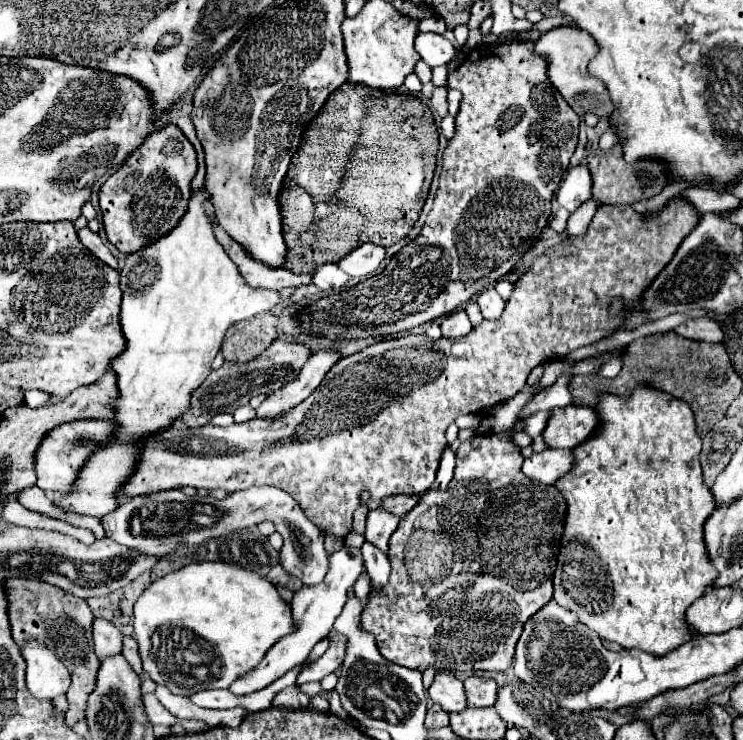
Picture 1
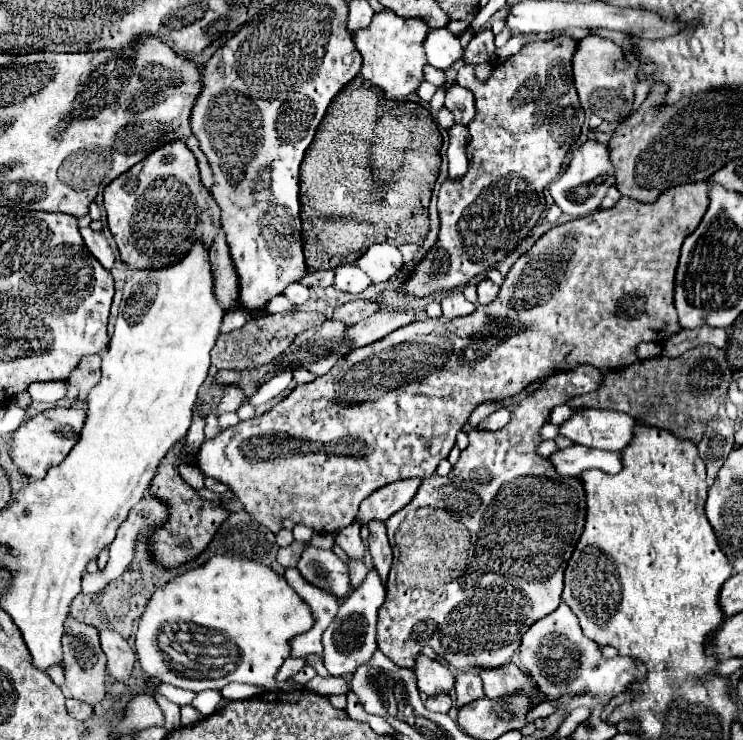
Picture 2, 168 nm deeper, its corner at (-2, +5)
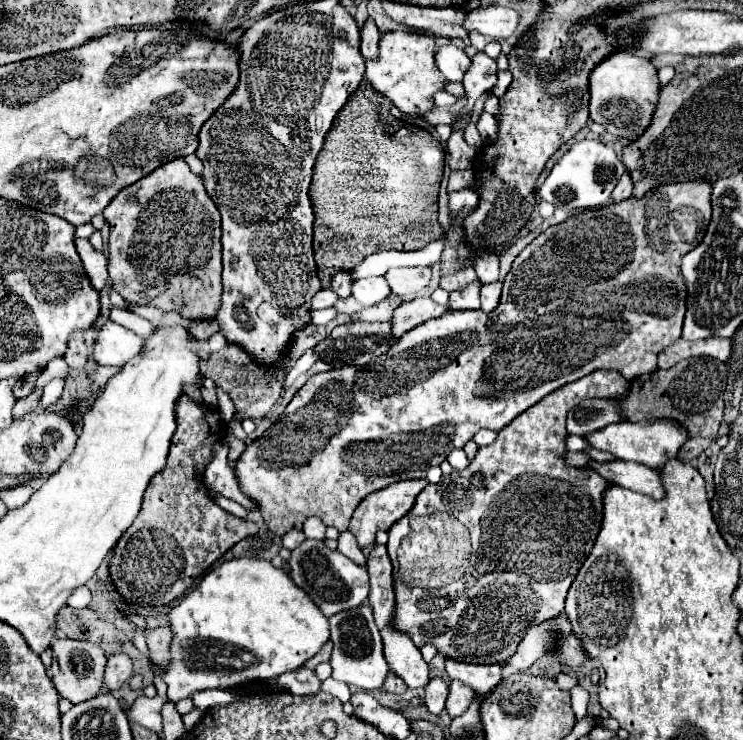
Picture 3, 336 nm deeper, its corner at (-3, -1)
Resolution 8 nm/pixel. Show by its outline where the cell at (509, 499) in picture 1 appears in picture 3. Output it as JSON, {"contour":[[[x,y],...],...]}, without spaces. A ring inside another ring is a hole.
{"contour":[[[595,370],[589,376],[583,376],[581,380],[573,382],[573,384],[567,384],[565,388],[561,388],[557,392],[551,392],[549,396],[545,396],[545,400],[539,400],[539,404],[529,408],[529,412],[523,412],[521,416],[517,416],[517,420],[513,420],[513,424],[507,424],[497,434],[497,440],[493,444],[481,446],[477,450],[475,458],[471,460],[471,464],[465,470],[455,470],[451,474],[445,474],[437,484],[427,484],[427,488],[421,490],[421,494],[415,500],[415,506],[411,508],[411,512],[407,512],[401,520],[397,520],[397,524],[393,524],[389,528],[387,548],[397,548],[397,544],[401,544],[401,536],[405,536],[405,532],[409,532],[409,514],[421,516],[421,512],[449,512],[449,516],[453,516],[453,520],[457,520],[457,524],[465,524],[465,528],[469,528],[469,560],[465,560],[465,568],[461,568],[461,576],[457,576],[457,580],[449,580],[449,584],[429,584],[429,588],[417,588],[417,584],[401,584],[401,580],[393,580],[393,584],[395,584],[393,628],[395,630],[407,634],[417,648],[421,648],[425,644],[433,644],[439,654],[443,654],[445,658],[457,660],[457,662],[499,664],[499,662],[509,660],[515,654],[521,638],[525,636],[525,632],[529,630],[531,624],[541,624],[541,622],[551,620],[551,618],[555,618],[563,612],[567,590],[569,590],[577,570],[585,562],[585,556],[591,552],[593,540],[595,540],[597,530],[601,526],[601,492],[603,492],[603,488],[607,488],[607,482],[601,476],[597,476],[595,472],[589,472],[589,470],[583,470],[583,468],[573,468],[573,466],[567,466],[563,462],[563,454],[567,452],[565,444],[563,444],[563,440],[567,436],[565,416],[573,406],[577,406],[585,398],[621,398],[627,390],[629,390],[629,382],[625,378],[621,380],[619,372]]]}

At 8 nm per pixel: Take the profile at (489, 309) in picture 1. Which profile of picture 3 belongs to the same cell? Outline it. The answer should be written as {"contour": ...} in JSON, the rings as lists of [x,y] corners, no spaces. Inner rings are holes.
{"contour":[[[501,282],[481,286],[481,310],[491,312],[499,304],[499,296],[501,296]]]}

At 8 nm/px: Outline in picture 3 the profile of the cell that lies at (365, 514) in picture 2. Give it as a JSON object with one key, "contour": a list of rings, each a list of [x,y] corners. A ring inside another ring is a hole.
{"contour":[[[425,478],[405,480],[383,488],[381,492],[373,492],[373,496],[361,500],[349,524],[349,532],[357,536],[359,546],[363,548],[375,542],[377,530],[389,530],[391,524],[403,518],[413,508],[415,498],[427,484],[429,482]]]}

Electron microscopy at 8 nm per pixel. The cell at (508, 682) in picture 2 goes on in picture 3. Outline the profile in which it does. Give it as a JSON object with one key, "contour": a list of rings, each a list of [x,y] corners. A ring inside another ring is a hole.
{"contour":[[[445,660],[445,668],[447,674],[453,680],[461,680],[467,686],[471,686],[479,696],[487,696],[495,690],[495,686],[499,686],[499,682],[503,680],[501,672],[503,666],[501,664],[493,664],[493,666],[473,666],[473,664],[465,664],[465,662],[455,662],[455,660]]]}

